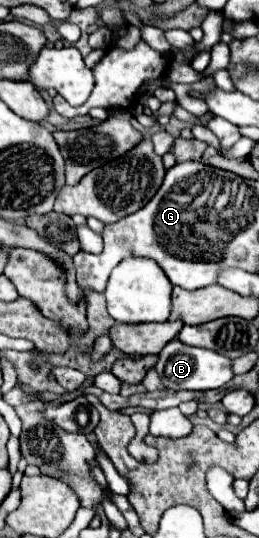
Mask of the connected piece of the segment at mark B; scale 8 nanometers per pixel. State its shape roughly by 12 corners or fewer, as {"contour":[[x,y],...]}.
{"contour":[[169,342],[155,370],[169,390],[223,388],[223,354]]}

